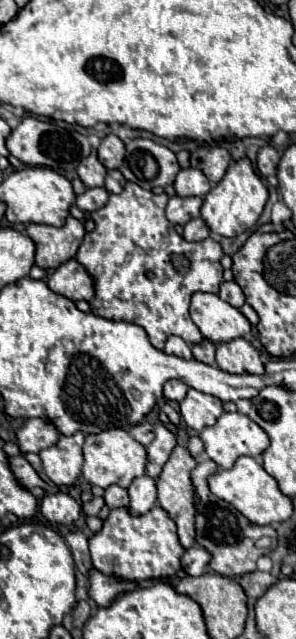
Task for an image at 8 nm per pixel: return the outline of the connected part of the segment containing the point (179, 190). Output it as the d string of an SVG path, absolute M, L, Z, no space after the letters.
M184 168L178 172L176 182L174 182L174 190L178 196L206 196L208 190L212 188L210 180L196 168Z

